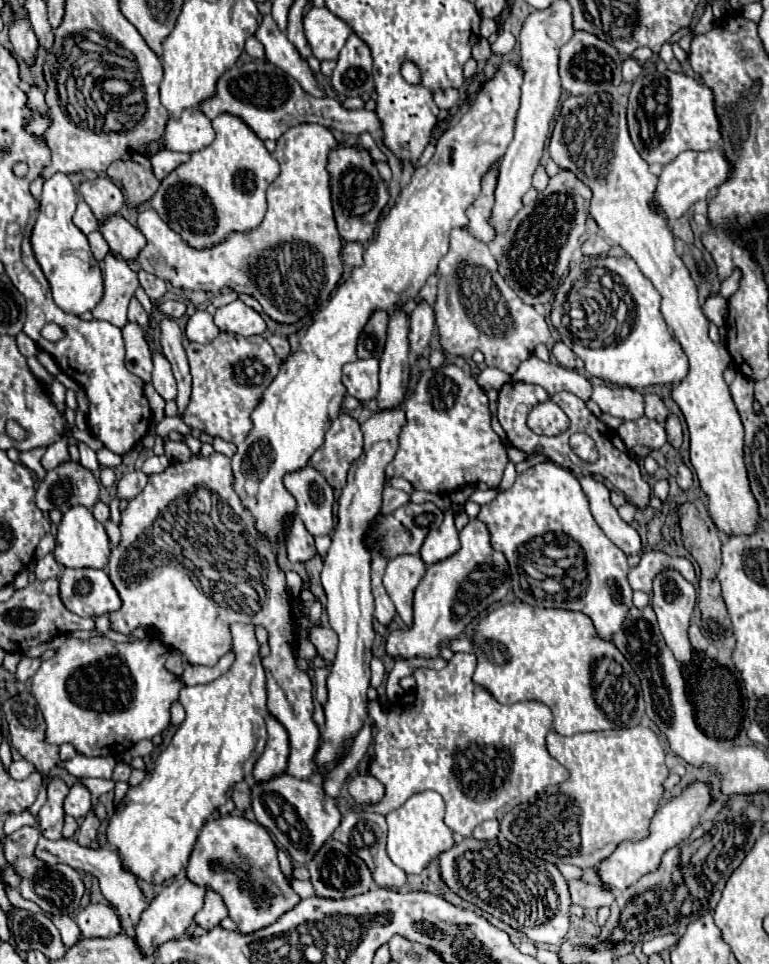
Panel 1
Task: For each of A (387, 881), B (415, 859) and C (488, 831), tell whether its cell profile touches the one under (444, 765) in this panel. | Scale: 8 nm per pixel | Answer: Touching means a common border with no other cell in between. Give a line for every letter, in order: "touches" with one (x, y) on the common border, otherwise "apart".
A: touches (368, 811)
B: touches (443, 802)
C: touches (482, 822)

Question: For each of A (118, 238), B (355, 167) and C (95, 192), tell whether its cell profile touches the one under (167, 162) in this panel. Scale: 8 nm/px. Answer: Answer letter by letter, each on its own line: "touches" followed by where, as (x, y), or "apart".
A: apart
B: apart
C: apart

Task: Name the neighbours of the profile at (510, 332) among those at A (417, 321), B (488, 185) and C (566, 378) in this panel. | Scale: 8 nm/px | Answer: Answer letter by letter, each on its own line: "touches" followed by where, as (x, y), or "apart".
A: touches (434, 318)
B: touches (475, 237)
C: touches (522, 362)

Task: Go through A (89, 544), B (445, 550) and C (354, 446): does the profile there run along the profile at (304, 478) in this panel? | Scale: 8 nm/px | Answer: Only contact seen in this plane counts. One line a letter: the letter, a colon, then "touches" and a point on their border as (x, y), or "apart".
A: apart
B: apart
C: touches (322, 475)

